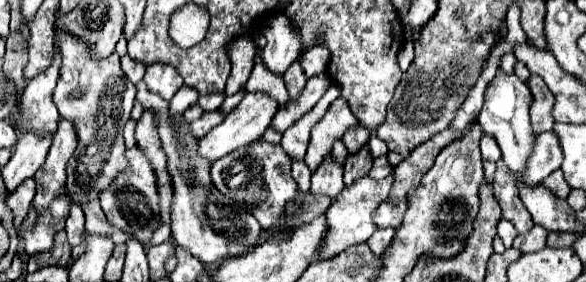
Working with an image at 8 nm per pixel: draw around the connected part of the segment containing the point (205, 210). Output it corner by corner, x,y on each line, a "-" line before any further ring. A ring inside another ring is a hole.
138,81
136,89
138,89
136,101
144,107
144,111
154,113
156,117
160,143
168,157
168,173
172,177
172,187
174,187
174,199
170,207
170,217
172,217
170,227
172,227
174,241
186,247
202,263
216,263
226,257
244,255
246,251
252,251
262,231
260,223
248,211
234,207
232,203
222,199
220,191
214,187
210,179
210,161
206,161
198,153
198,139
178,137
178,133
172,129
170,119
168,119
170,101
164,101
160,95
148,91
148,85
144,81

